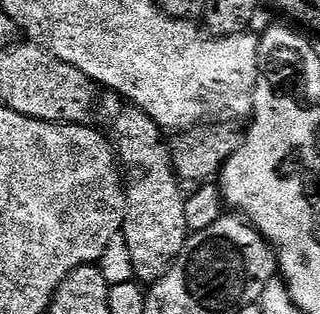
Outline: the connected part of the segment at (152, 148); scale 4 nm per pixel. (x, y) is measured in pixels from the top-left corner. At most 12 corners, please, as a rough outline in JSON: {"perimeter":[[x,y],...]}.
{"perimeter":[[120,105],[106,134],[126,172],[122,232],[157,283],[190,234],[165,132]]}

